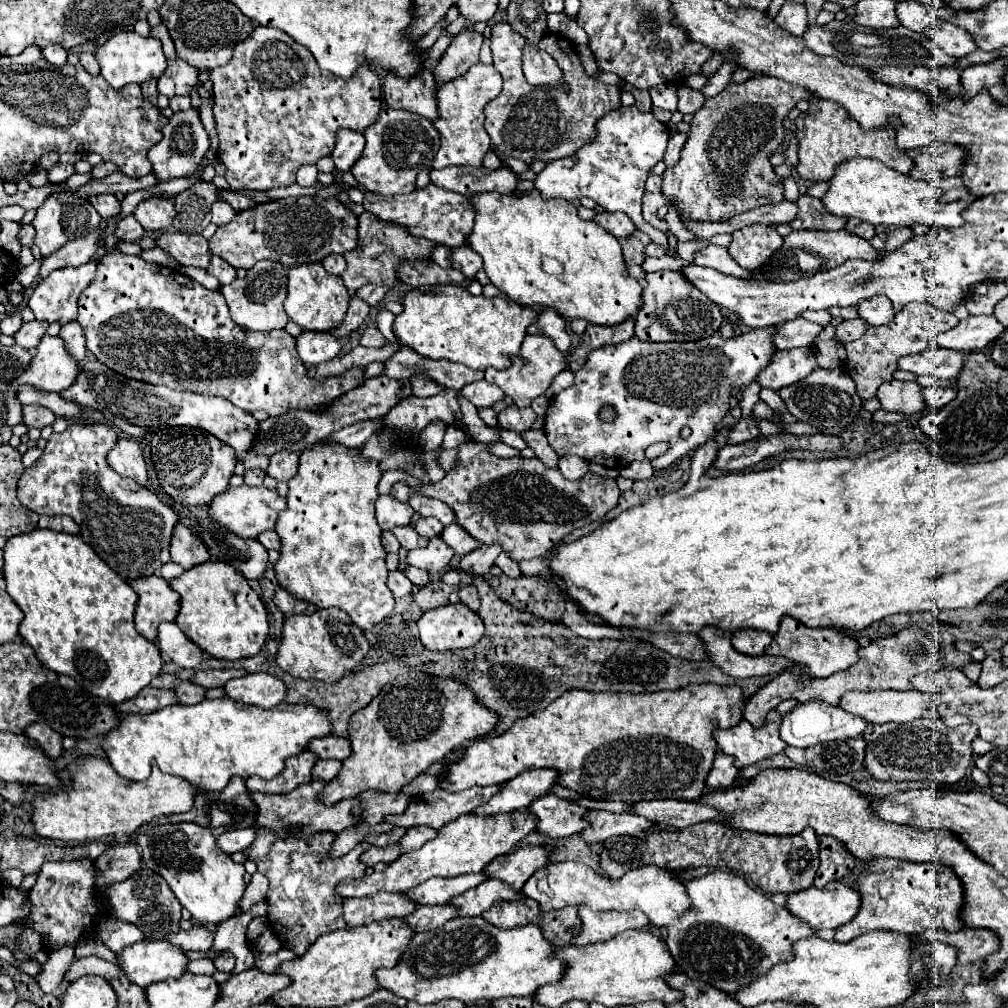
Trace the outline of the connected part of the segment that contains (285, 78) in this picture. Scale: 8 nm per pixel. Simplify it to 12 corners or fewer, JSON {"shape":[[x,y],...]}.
{"shape":[[254,27],[210,71],[232,191],[292,185],[340,127],[380,113],[380,77],[322,77]]}

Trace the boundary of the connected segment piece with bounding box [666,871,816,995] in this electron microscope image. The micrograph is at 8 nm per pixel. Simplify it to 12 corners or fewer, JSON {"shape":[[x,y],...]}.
{"shape":[[712,871],[668,927],[676,971],[736,993],[816,931]]}

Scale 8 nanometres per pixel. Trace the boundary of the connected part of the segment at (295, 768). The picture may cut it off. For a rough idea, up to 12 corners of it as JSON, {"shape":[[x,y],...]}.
{"shape":[[312,751],[292,755],[272,781],[246,779],[250,793],[288,793],[312,781],[318,757]]}

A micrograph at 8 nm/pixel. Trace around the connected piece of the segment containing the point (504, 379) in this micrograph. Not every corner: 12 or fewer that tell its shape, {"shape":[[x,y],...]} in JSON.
{"shape":[[526,335],[522,361],[486,369],[520,409],[544,395],[566,369],[562,355],[542,335]]}

